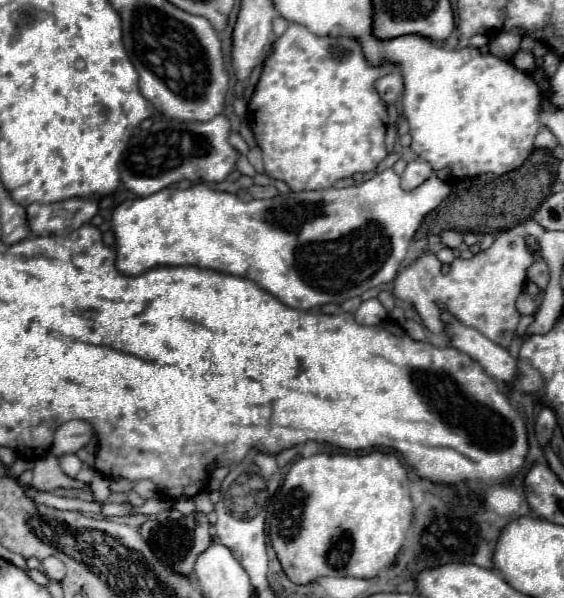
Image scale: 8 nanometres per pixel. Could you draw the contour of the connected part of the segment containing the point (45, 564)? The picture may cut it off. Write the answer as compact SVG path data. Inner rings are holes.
M54 556L42 560L42 570L48 576L48 580L54 580L54 582L60 582L64 578L64 574L66 574L66 566Z

